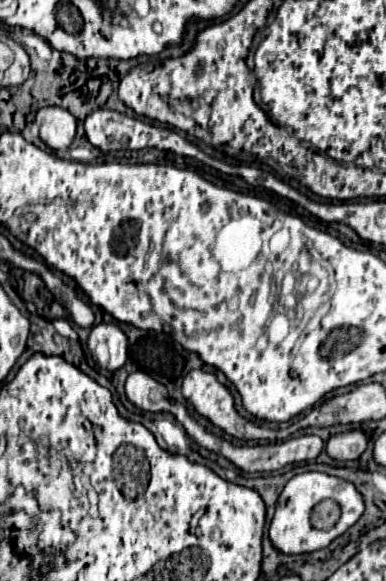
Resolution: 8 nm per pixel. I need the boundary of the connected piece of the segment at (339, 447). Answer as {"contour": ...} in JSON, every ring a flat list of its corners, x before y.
{"contour":[[350,430,350,432,342,432,332,436,326,442,326,452,330,458,338,460,338,462,348,462,348,460,358,460,362,456,362,452,366,450,366,436,360,430]]}

